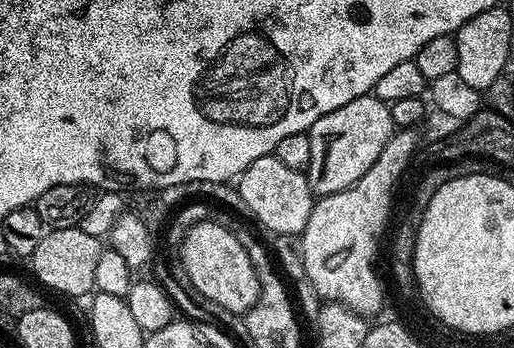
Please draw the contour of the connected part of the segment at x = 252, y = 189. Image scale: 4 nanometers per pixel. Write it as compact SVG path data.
M276 154L259 157L236 180L235 186L245 207L274 236L291 234L300 236L311 217L315 196L309 187L306 172L287 169Z

